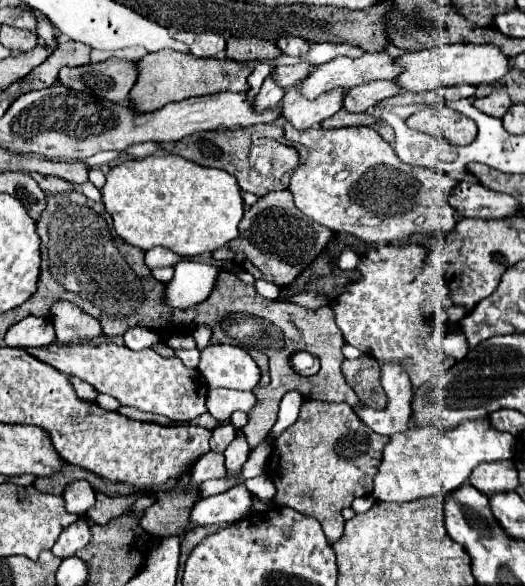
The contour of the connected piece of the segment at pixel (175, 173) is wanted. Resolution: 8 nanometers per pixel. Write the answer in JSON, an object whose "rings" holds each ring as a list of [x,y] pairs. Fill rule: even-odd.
{"rings":[[[154,154],[142,160],[128,160],[114,166],[106,174],[106,184],[102,188],[102,202],[114,220],[114,230],[128,244],[150,250],[154,246],[166,246],[180,256],[196,256],[204,252],[214,252],[226,246],[238,236],[238,222],[244,214],[242,190],[236,178],[224,170],[202,168],[190,160],[176,154]]]}

